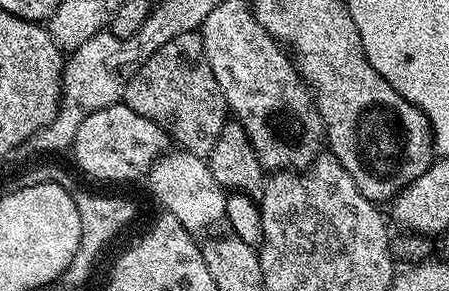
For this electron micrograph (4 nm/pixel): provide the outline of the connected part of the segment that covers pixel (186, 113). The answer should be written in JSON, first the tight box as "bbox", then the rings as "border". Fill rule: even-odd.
{"bbox":[125,33,228,159],"border":[[[180,33],[180,37],[172,37],[128,81],[125,103],[140,117],[148,117],[156,125],[160,125],[166,130],[167,135],[181,150],[192,153],[196,157],[206,159],[212,153],[212,148],[216,146],[216,141],[220,138],[220,129],[228,122],[228,108],[226,98],[222,96],[220,85],[212,73],[212,65],[208,65],[208,57],[204,57],[204,45],[202,36],[198,33]]]}

